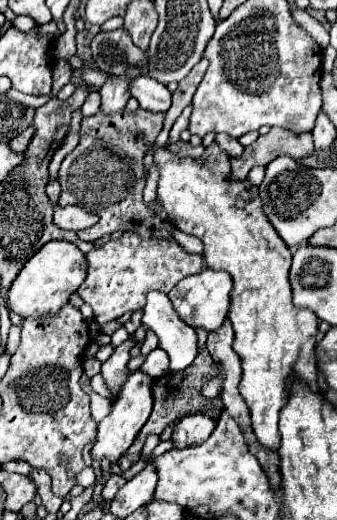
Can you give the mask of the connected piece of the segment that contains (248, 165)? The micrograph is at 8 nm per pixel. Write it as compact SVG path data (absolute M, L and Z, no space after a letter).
M274 126L266 135L259 136L254 143L245 147L241 160L231 160L231 178L245 180L253 167L266 167L277 156L293 156L295 160L299 160L299 158L303 158L303 156L307 156L311 152L313 152L313 136L311 136L311 132L295 134L290 130Z

